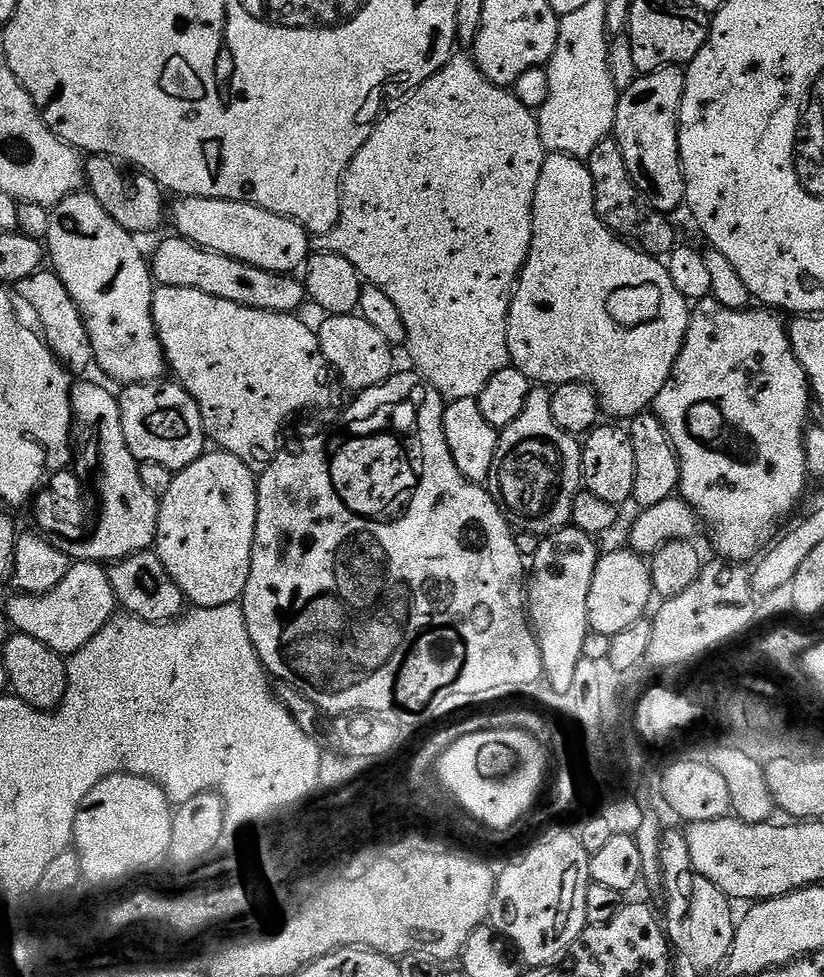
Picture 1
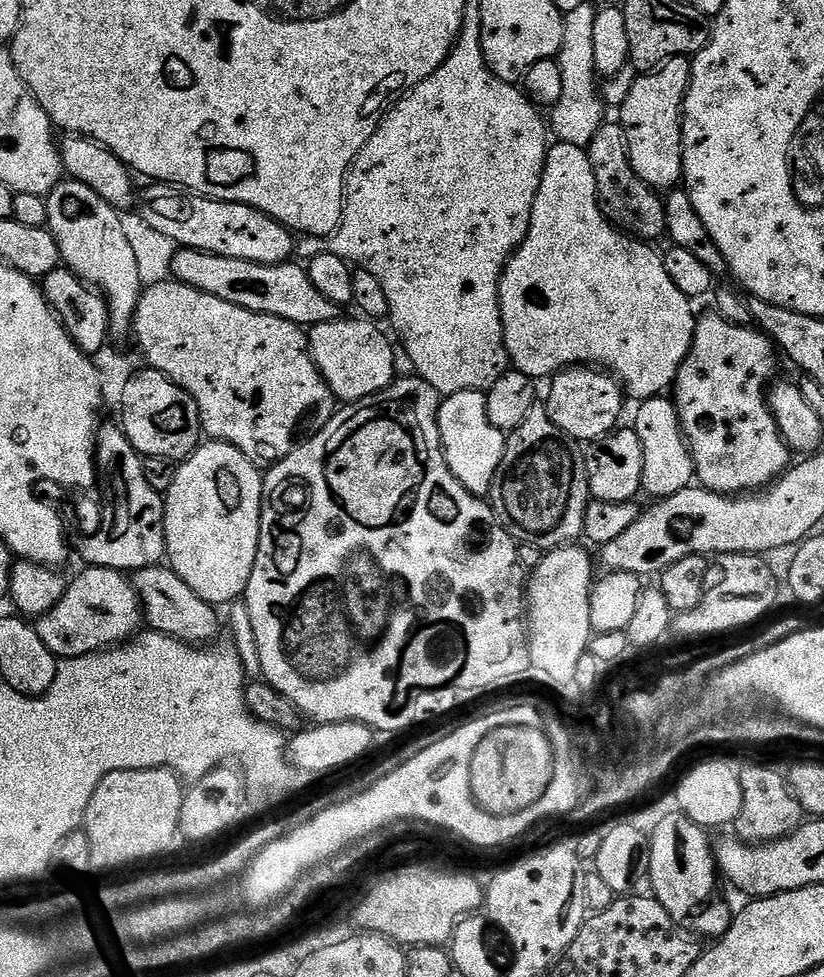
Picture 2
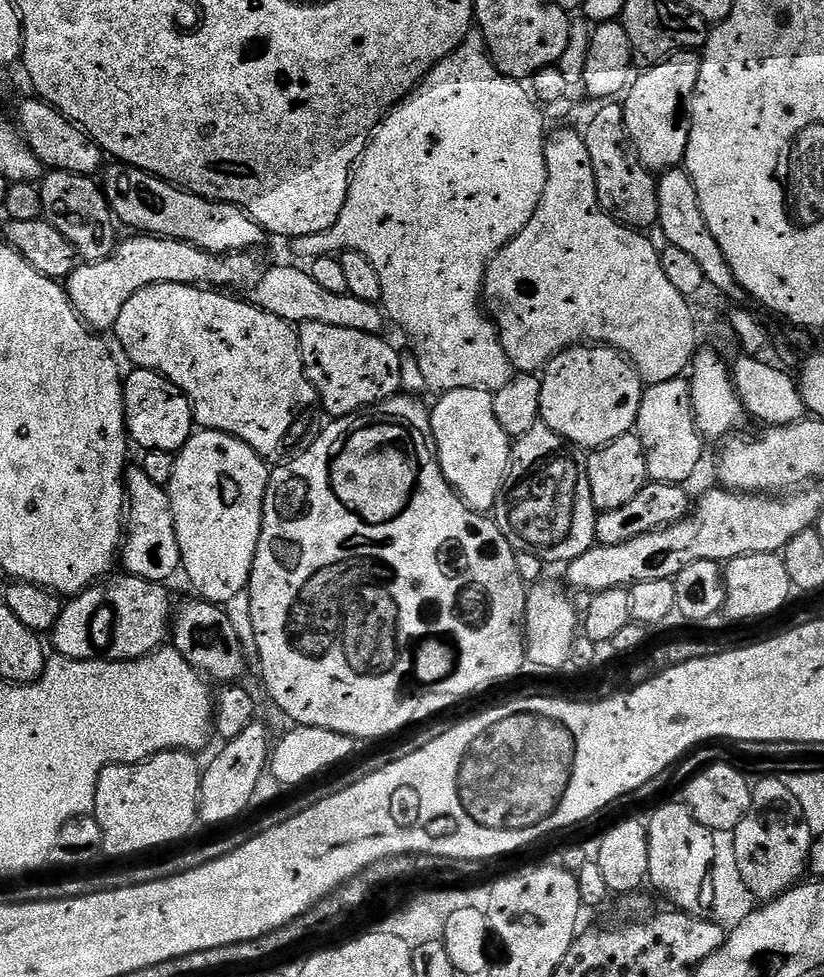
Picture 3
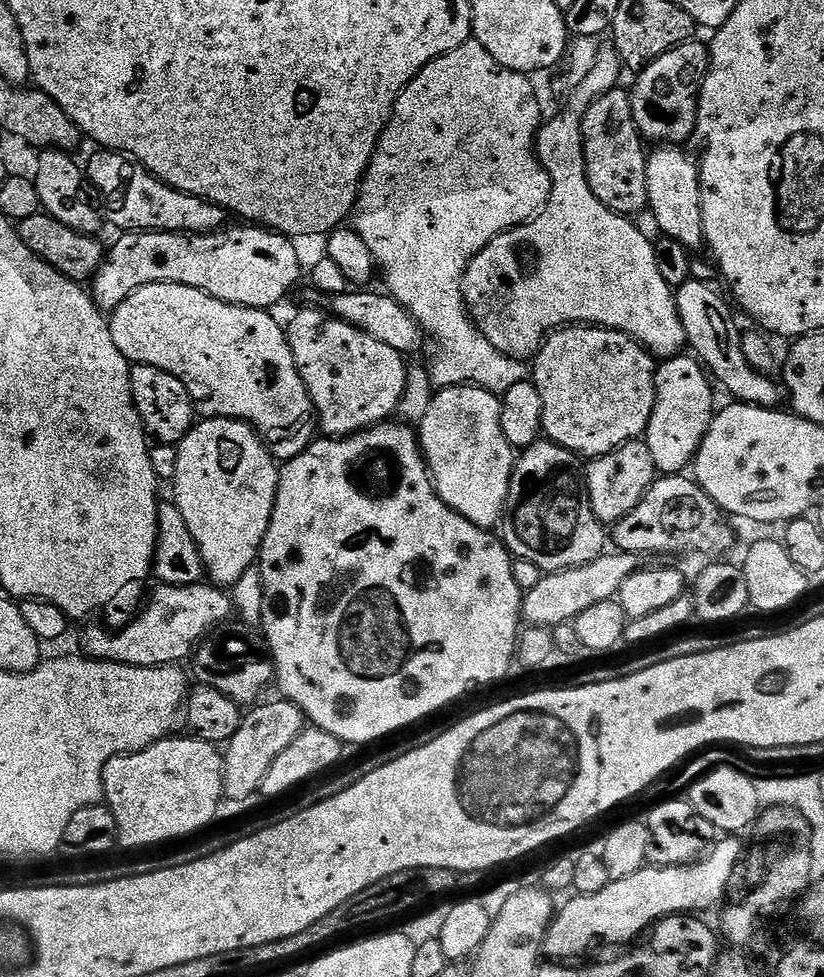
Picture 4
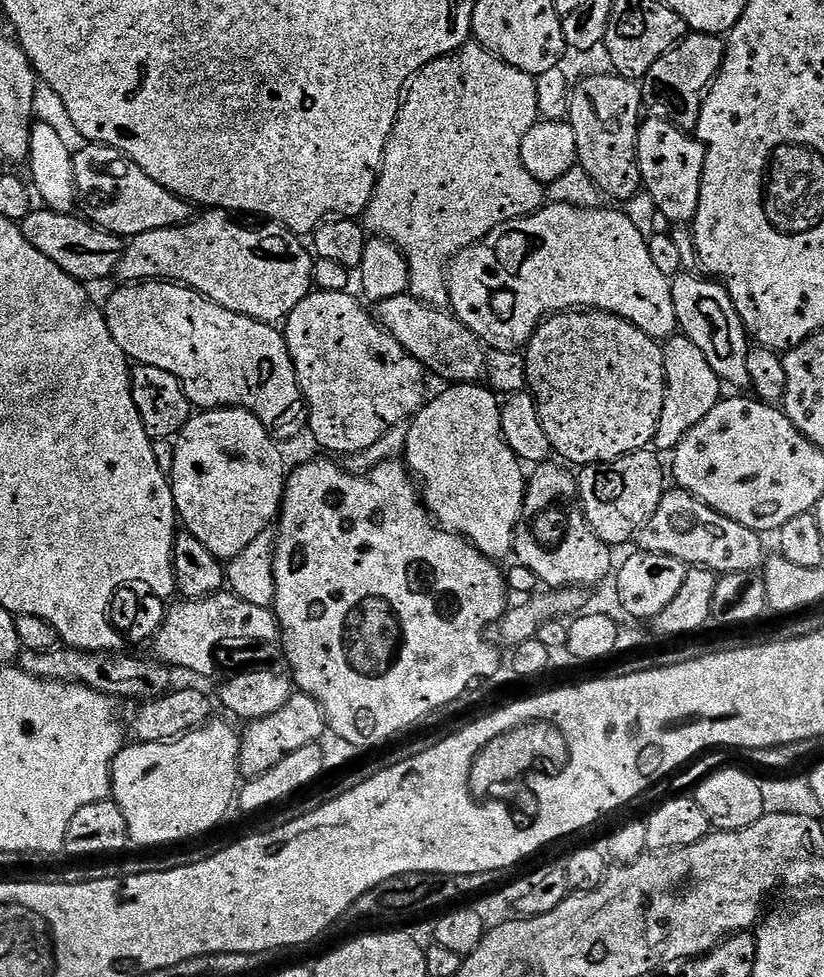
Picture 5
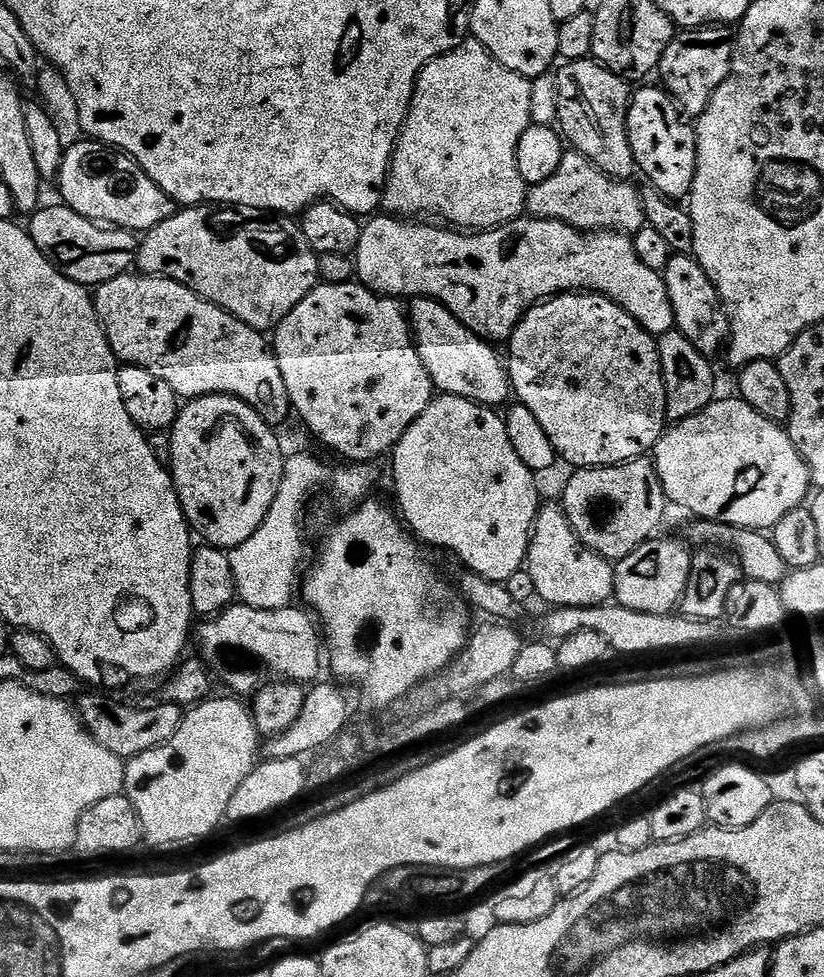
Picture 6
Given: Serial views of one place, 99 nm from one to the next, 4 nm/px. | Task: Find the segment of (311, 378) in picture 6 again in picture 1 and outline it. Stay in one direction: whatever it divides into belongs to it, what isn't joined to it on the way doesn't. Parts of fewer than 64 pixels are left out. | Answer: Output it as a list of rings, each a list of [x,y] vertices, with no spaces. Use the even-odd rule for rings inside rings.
[[[353,314],[351,316],[323,317],[324,321],[318,324],[318,335],[322,354],[328,361],[328,367],[333,373],[340,375],[340,380],[348,388],[353,388],[353,393],[359,394],[367,388],[378,386],[382,381],[393,375],[392,352],[393,345],[370,322],[366,322],[363,316]]]

